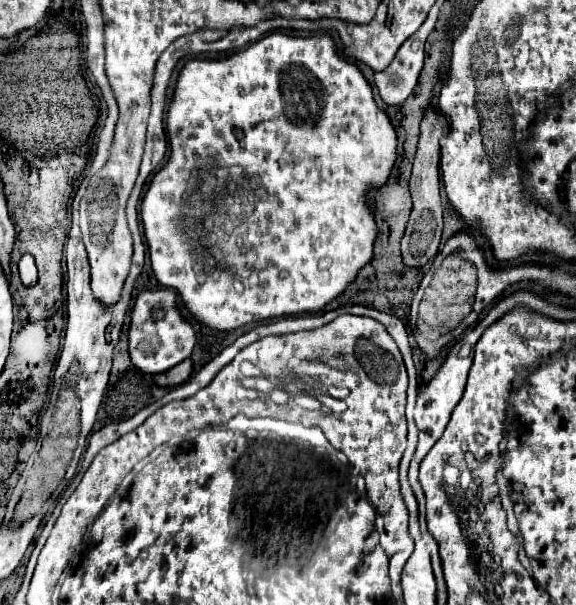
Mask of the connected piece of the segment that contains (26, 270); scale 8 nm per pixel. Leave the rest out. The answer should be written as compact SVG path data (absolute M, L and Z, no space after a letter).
M23 254L23 258L19 260L19 276L25 288L31 288L37 284L37 268L31 254Z

